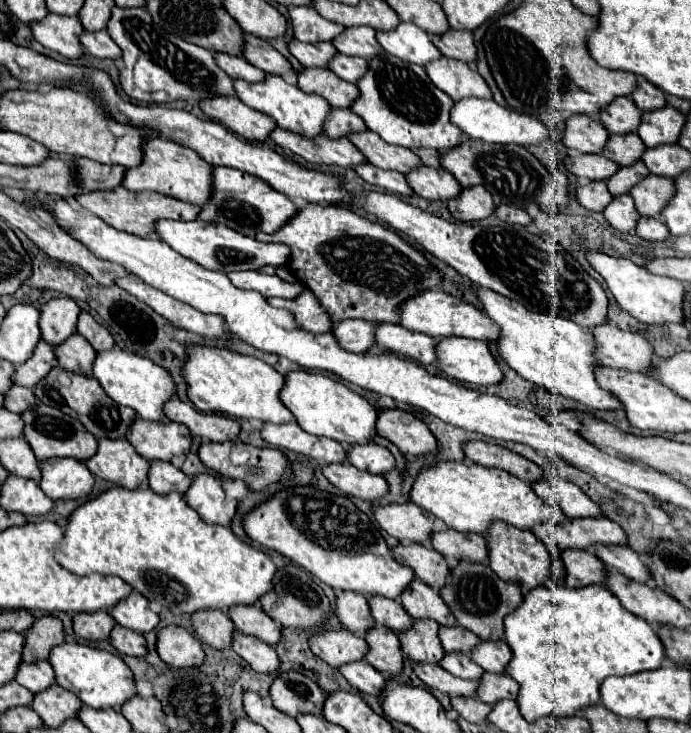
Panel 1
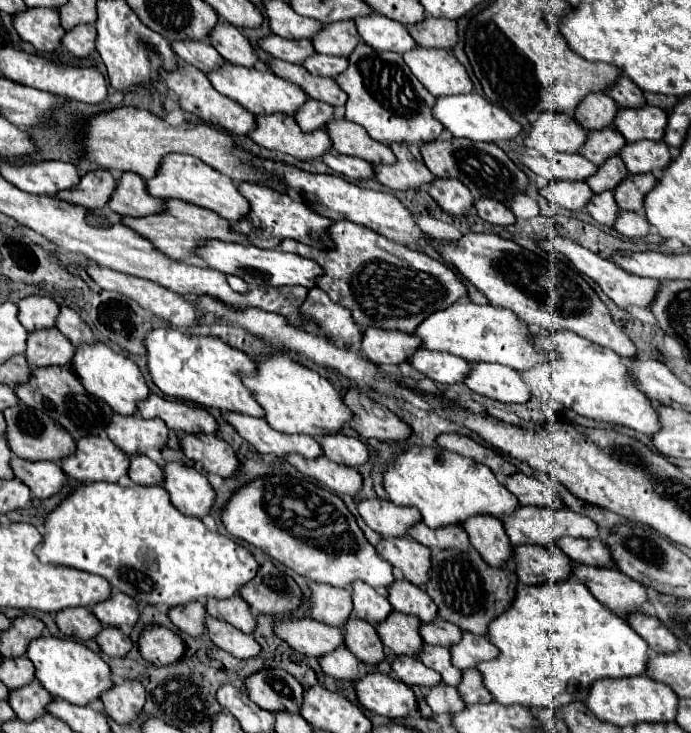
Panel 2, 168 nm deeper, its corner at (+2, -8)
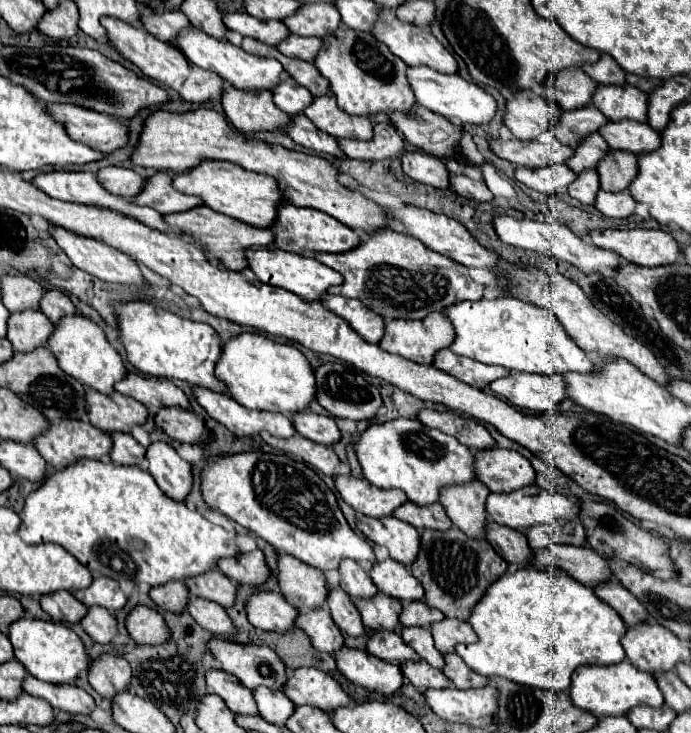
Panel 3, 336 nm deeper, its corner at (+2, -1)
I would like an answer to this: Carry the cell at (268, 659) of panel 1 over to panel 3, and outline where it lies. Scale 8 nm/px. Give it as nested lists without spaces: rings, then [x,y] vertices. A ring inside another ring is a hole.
[[[190,598],[186,606],[188,606],[188,614],[210,634],[216,634],[216,636],[232,634],[234,630],[232,620],[228,618],[226,610],[216,602],[210,602],[204,598]]]

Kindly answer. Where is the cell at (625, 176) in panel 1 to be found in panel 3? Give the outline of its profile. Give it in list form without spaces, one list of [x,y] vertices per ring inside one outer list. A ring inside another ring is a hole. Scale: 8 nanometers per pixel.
[[[590,134],[590,138],[586,138],[586,142],[582,142],[582,146],[574,148],[574,158],[570,158],[570,162],[564,162],[564,164],[570,166],[570,170],[574,170],[578,174],[586,168],[596,168],[598,160],[602,156],[606,156],[608,150],[610,150],[610,146],[604,142],[604,138],[600,134]]]

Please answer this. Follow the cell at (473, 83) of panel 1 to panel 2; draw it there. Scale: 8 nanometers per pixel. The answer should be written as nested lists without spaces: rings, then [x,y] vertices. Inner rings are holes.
[[[416,47],[402,57],[418,81],[436,97],[474,91],[474,83],[464,65],[450,51]]]

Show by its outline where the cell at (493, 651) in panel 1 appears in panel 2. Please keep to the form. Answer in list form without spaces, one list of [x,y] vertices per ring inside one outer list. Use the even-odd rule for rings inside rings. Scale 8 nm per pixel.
[[[464,631],[462,641],[454,647],[450,647],[452,653],[452,663],[458,665],[460,669],[474,669],[482,661],[492,661],[498,657],[498,647],[492,645],[486,637],[472,635]]]

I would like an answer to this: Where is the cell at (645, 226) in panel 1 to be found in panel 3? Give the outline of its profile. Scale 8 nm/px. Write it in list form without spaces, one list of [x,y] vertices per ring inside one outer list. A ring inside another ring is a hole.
[[[598,190],[598,198],[594,202],[594,208],[608,218],[628,218],[630,214],[634,214],[634,206],[636,206],[636,200],[628,190],[624,192]]]

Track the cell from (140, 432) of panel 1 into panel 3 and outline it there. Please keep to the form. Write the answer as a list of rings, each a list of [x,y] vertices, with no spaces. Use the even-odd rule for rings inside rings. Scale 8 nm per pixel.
[[[86,388],[86,410],[88,410],[88,418],[90,422],[100,428],[102,432],[128,432],[130,426],[134,424],[144,424],[146,416],[148,416],[148,410],[146,406],[142,406],[140,402],[136,402],[134,398],[126,398],[124,394],[100,394],[98,390],[94,388]]]

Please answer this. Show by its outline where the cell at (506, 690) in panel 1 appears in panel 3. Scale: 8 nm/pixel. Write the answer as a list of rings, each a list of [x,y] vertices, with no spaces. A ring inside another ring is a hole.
[[[444,654],[444,676],[456,686],[456,688],[470,688],[470,686],[486,686],[488,678],[482,678],[480,674],[474,674],[458,654]]]

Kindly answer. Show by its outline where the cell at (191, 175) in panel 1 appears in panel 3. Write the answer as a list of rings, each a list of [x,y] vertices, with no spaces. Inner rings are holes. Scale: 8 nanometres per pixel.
[[[202,162],[188,174],[174,176],[174,188],[186,194],[194,194],[202,198],[212,210],[228,214],[230,218],[236,218],[256,228],[270,228],[270,222],[274,222],[274,214],[278,214],[278,202],[288,202],[276,178],[268,174],[248,172],[232,162]]]

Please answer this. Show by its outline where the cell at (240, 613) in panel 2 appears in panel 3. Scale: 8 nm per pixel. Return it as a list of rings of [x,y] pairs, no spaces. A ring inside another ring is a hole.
[[[218,568],[210,570],[210,574],[198,574],[198,578],[186,578],[184,584],[188,586],[190,596],[214,600],[224,608],[232,606],[234,602],[236,586]]]

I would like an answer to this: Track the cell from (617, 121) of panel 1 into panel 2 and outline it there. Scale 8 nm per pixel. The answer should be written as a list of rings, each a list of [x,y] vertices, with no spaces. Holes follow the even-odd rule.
[[[592,93],[586,97],[578,109],[574,111],[574,119],[586,129],[586,131],[600,131],[606,127],[614,127],[614,117],[618,115],[616,101],[606,93]]]

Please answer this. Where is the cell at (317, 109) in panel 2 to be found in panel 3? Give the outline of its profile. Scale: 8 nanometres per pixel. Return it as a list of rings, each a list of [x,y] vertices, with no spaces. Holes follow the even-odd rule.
[[[286,72],[282,74],[282,82],[278,82],[278,86],[274,86],[270,92],[274,94],[278,108],[286,110],[286,114],[300,114],[312,102],[312,94],[294,82],[294,78],[290,78]]]

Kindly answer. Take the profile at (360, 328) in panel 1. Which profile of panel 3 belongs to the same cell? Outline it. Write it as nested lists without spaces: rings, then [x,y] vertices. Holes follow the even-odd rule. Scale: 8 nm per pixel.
[[[434,312],[428,314],[422,320],[390,320],[386,324],[386,336],[380,340],[382,350],[390,352],[390,354],[398,354],[402,358],[408,358],[412,362],[418,364],[432,364],[436,350],[444,350],[450,346],[450,338],[454,338],[454,326],[450,326],[450,322],[446,322],[446,318],[442,318],[442,312]]]

